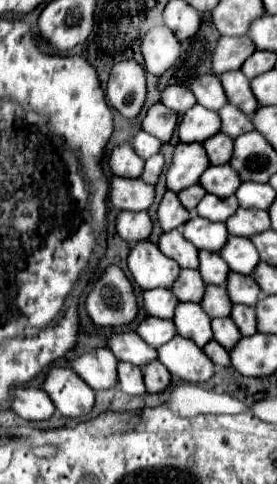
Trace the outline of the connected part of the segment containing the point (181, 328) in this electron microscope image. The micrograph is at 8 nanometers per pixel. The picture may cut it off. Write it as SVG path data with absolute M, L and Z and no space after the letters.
M179 303L179 307L175 307L175 315L173 315L173 323L179 335L191 339L195 345L203 347L211 337L211 317L203 315L203 309L199 303Z

